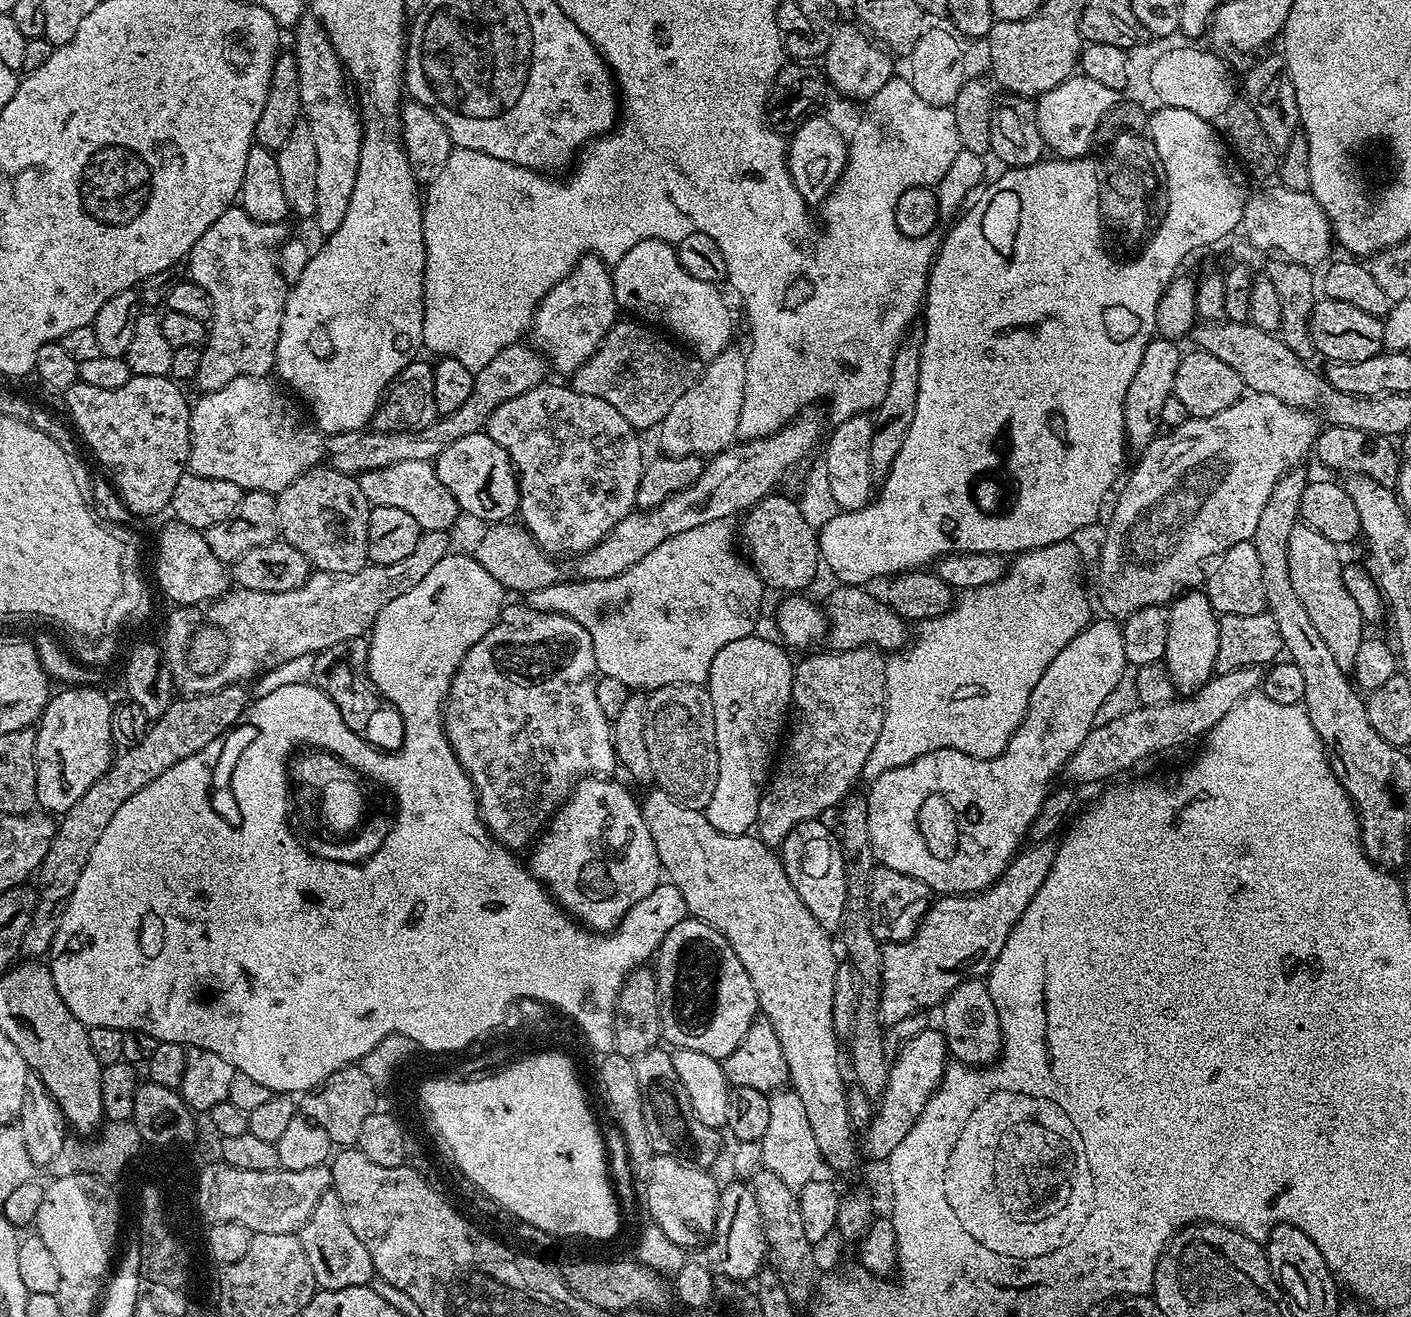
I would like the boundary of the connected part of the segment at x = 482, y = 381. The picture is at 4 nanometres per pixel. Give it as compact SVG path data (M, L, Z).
M517 342L498 350L498 354L494 354L494 358L490 358L490 362L486 362L486 366L482 366L480 371L475 373L474 390L470 398L466 398L462 406L452 413L441 415L430 426L413 432L365 431L349 439L352 441L336 456L335 467L348 476L356 476L375 468L393 465L394 462L407 460L432 462L438 454L442 454L442 450L446 450L446 446L450 446L450 442L458 442L458 438L466 438L466 434L485 431L490 414L494 414L494 410L498 410L502 402L518 398L518 394L526 394L526 390L534 390L534 386L545 383L547 376L544 375L550 372L548 361L536 351L535 347L525 344Z

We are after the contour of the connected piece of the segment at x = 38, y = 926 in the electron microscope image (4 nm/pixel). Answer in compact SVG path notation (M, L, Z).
M232 684L217 692L207 692L201 696L184 696L173 699L172 705L156 720L148 725L148 732L133 748L125 748L113 759L112 764L70 806L68 812L59 817L56 833L52 839L50 850L46 850L46 858L38 869L40 884L36 893L36 909L32 915L26 934L22 934L20 956L24 958L44 958L52 951L54 934L58 934L58 926L66 906L70 902L70 894L74 894L74 886L78 886L78 878L82 878L82 870L86 870L86 862L90 862L90 850L102 838L102 830L106 830L110 818L126 802L126 798L134 798L142 786L150 786L158 774L166 774L170 766L182 762L182 758L190 758L190 754L198 754L214 738L225 735L243 717L248 705L249 689Z

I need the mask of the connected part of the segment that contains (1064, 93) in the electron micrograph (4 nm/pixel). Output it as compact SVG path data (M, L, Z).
M1073 74L1054 86L1054 90L1046 90L1035 97L1034 101L1045 149L1061 160L1078 160L1089 155L1092 135L1101 131L1102 118L1106 118L1108 111L1118 103L1118 92L1110 86L1102 86L1102 82L1094 82L1094 78Z

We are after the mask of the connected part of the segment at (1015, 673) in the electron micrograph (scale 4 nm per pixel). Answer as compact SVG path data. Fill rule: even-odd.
M1063 540L1062 542L1054 542L1050 546L1042 546L1029 552L1019 553L1009 563L1008 572L1001 580L990 586L982 586L963 593L953 603L949 612L938 618L923 621L917 627L920 628L917 632L915 629L914 639L910 646L887 657L886 714L882 722L882 734L878 734L878 742L874 742L874 750L870 750L870 758L866 758L866 766L862 773L865 781L877 780L879 776L886 774L886 770L906 766L922 754L943 748L953 748L962 754L970 754L974 758L982 758L983 760L989 760L1002 754L1002 750L1010 742L1010 738L1018 730L1018 726L1024 721L1024 711L1028 708L1030 694L1034 690L1038 678L1042 678L1046 666L1050 666L1050 662L1054 662L1058 650L1062 650L1062 646L1066 646L1066 642L1073 640L1094 619L1092 604L1088 601L1087 594L1084 593L1083 582L1080 581L1080 552L1074 545L1072 540Z

